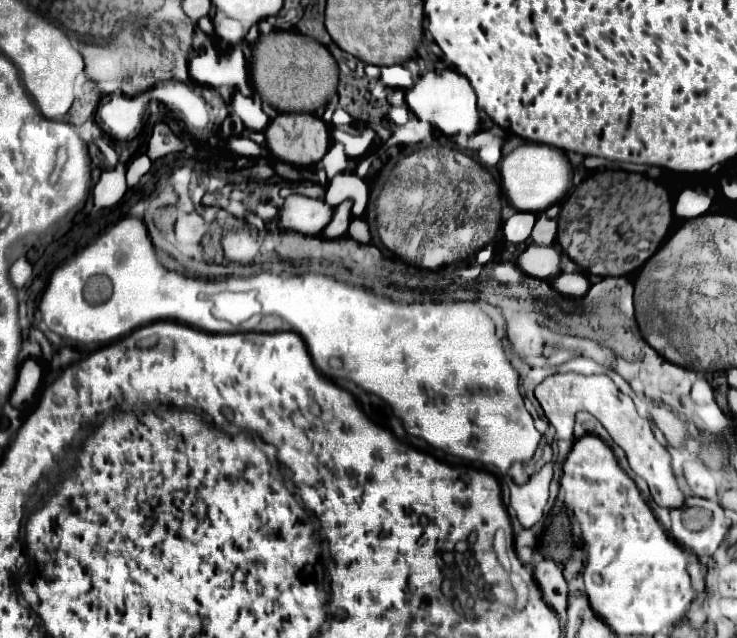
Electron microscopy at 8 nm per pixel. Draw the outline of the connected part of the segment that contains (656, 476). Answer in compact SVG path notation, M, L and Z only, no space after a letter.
M597 374L597 376L575 376L575 378L585 382L585 386L581 384L579 388L571 390L573 398L569 398L569 400L575 402L575 404L571 404L575 408L575 412L585 410L589 414L597 414L597 420L605 426L605 430L615 440L615 444L625 450L631 470L649 484L653 500L663 508L679 508L683 504L683 492L679 490L677 480L673 476L671 456L669 456L667 448L663 448L651 432L651 422L637 414L633 400L629 396L625 396L623 392L619 392L609 376Z

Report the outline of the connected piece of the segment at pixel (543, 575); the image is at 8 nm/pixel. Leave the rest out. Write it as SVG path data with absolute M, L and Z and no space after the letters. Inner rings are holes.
M541 560L533 568L533 576L541 588L543 600L559 616L563 616L565 608L567 608L567 582L565 582L561 570L557 568L557 564L553 560Z

